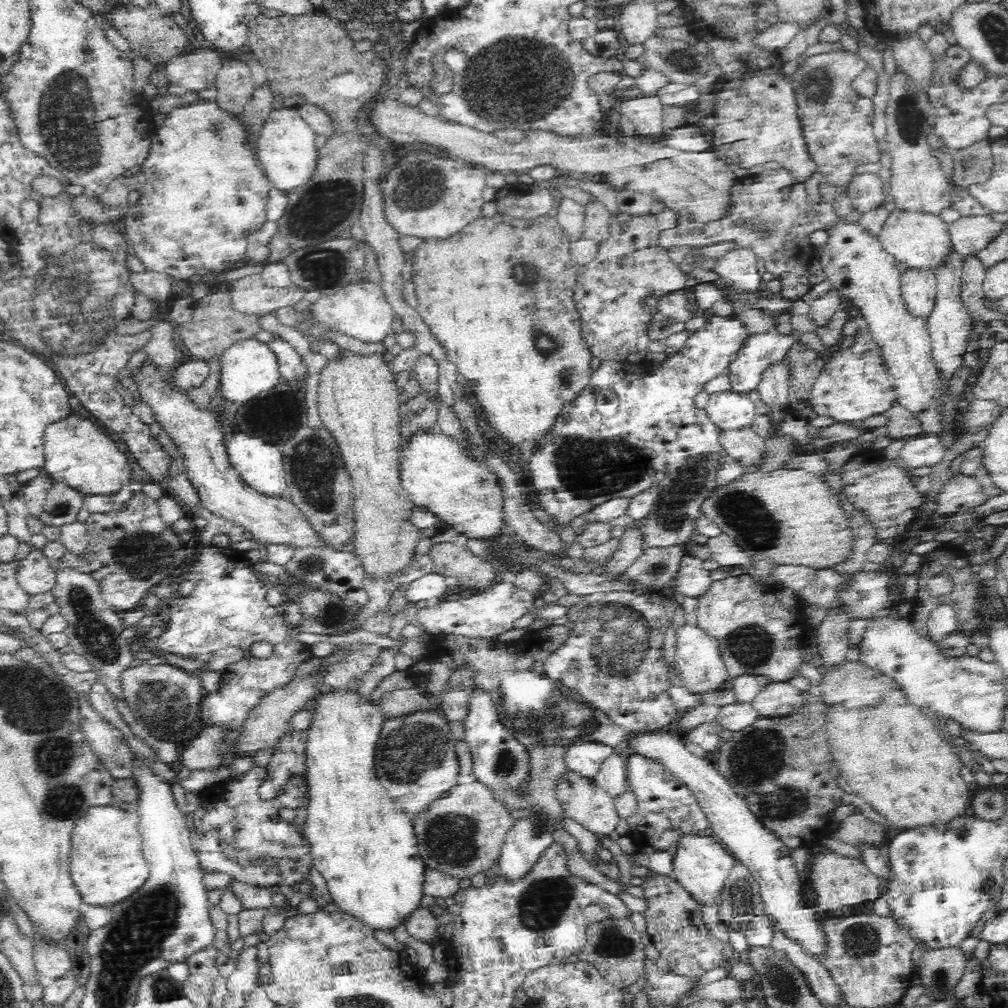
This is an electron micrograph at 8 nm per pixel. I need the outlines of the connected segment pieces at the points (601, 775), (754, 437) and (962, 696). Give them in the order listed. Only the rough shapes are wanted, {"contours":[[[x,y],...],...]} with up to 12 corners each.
{"contours":[[[610,756],[593,779],[612,799],[629,790],[626,760]],[[750,428],[721,432],[724,454],[759,467],[765,438]],[[909,619],[869,622],[859,663],[917,707],[1000,731],[1003,670],[947,657]]]}

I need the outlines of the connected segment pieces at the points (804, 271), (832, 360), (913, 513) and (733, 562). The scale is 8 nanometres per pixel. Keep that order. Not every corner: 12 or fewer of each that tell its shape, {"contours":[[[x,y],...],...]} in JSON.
{"contours":[[[757,175],[730,188],[728,218],[676,213],[670,250],[733,242],[780,279],[778,296],[811,288],[823,229],[804,183],[768,190]],[[864,328],[827,358],[810,403],[840,424],[896,401],[882,350]],[[850,459],[838,490],[878,529],[926,501],[898,460]],[[695,532],[692,544],[706,544],[712,556],[706,570],[728,566],[750,574],[751,559],[727,534],[706,538]]]}

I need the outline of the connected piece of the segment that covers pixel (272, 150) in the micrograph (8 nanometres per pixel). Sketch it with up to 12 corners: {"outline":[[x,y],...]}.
{"outline":[[298,107],[272,108],[258,163],[288,192],[310,180],[317,133]]}

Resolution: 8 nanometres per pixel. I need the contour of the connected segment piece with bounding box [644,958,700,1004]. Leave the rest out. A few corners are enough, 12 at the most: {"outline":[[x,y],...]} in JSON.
{"outline":[[646,958],[650,998],[678,1002],[700,984],[698,976],[662,974]]}

